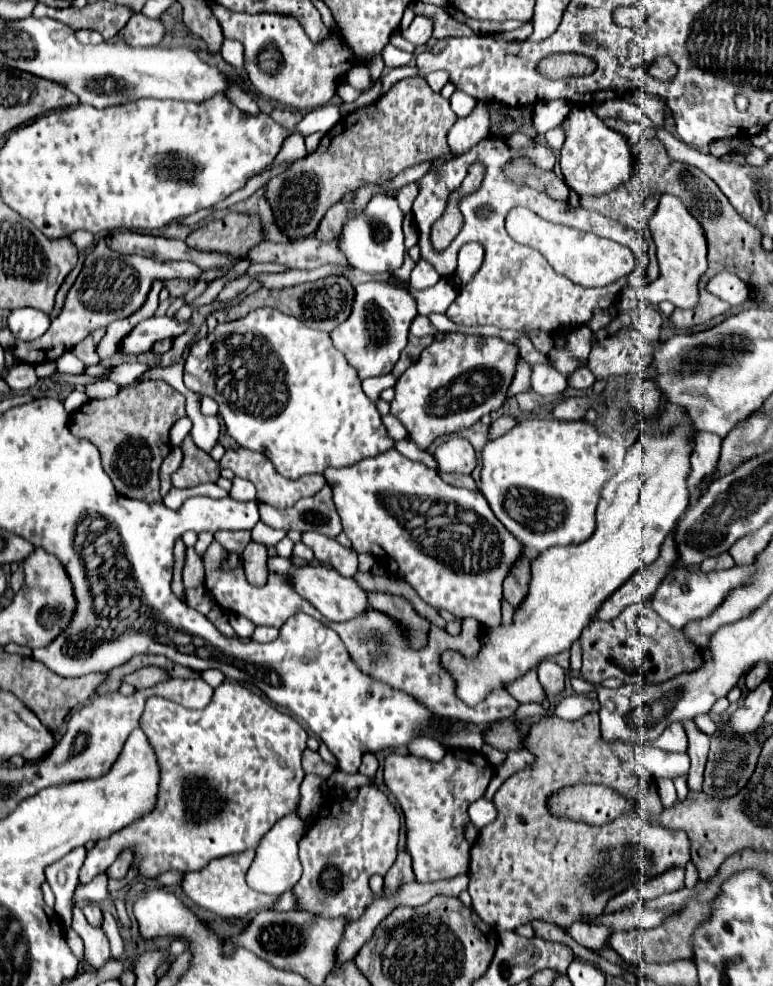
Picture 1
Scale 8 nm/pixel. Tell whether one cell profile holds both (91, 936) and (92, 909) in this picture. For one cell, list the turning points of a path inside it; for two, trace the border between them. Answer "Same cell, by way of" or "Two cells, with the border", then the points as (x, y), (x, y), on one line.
Two cells, with the border (81, 906), (82, 912), (84, 913), (86, 920), (88, 920), (88, 922), (93, 927), (102, 927)

